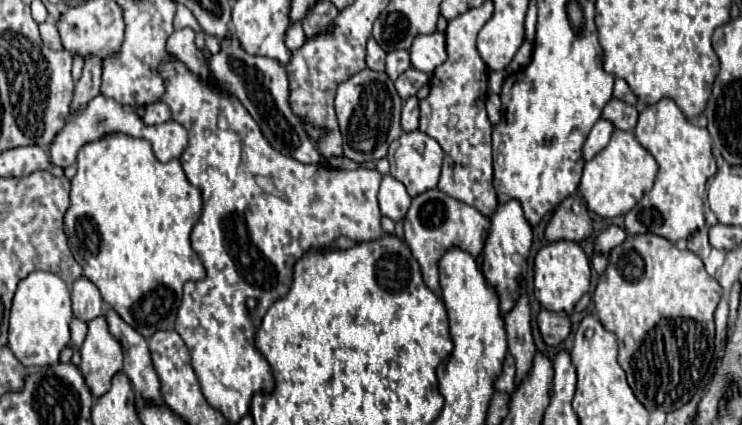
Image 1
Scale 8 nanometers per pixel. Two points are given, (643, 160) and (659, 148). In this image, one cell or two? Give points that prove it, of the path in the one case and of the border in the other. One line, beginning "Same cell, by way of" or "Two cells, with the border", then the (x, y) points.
Two cells, with the border (625, 216), (633, 207), (636, 207), (641, 202), (645, 193), (648, 193), (653, 188), (658, 173), (657, 161), (637, 141), (633, 132)

